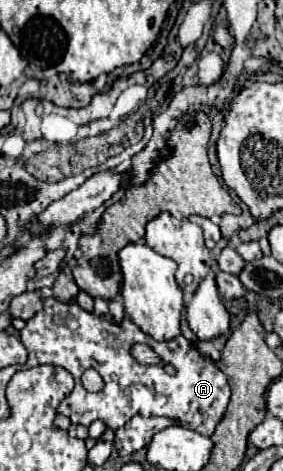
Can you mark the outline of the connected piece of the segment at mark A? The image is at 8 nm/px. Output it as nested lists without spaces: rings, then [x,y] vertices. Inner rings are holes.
[[[53,296],[43,302],[41,312],[27,320],[19,336],[29,352],[25,368],[53,364],[73,374],[75,388],[59,406],[59,412],[69,416],[73,424],[89,426],[93,420],[103,420],[105,426],[117,430],[135,414],[165,416],[189,430],[211,436],[227,410],[231,390],[225,374],[215,366],[213,360],[207,364],[207,360],[197,352],[195,344],[185,336],[157,342],[137,328],[127,316],[119,324],[111,314],[97,316],[95,312],[83,310],[77,302],[59,302]],[[133,342],[149,344],[165,362],[177,368],[177,374],[169,376],[163,366],[139,364],[129,352]],[[85,368],[95,368],[103,376],[105,388],[101,392],[91,394],[81,386],[81,374]]]

